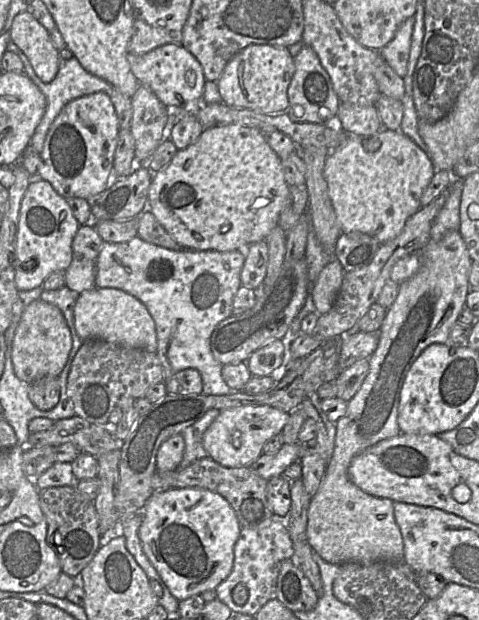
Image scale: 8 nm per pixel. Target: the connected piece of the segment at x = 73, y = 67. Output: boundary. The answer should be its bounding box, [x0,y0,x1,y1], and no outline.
[18,50,113,154]

